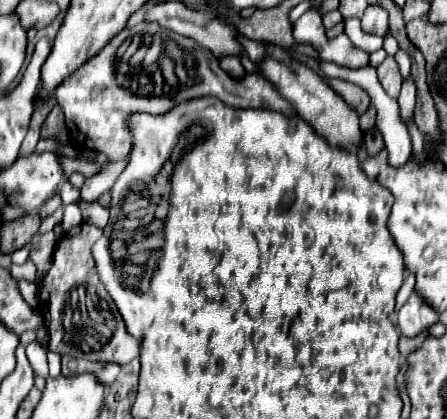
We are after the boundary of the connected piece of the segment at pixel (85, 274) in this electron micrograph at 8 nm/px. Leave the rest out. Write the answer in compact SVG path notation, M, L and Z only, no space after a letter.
M79 223L65 233L55 247L53 267L39 287L39 303L49 333L49 351L75 359L127 365L139 357L139 341L125 331L123 319L95 271L91 247L101 233L103 231L91 223Z

